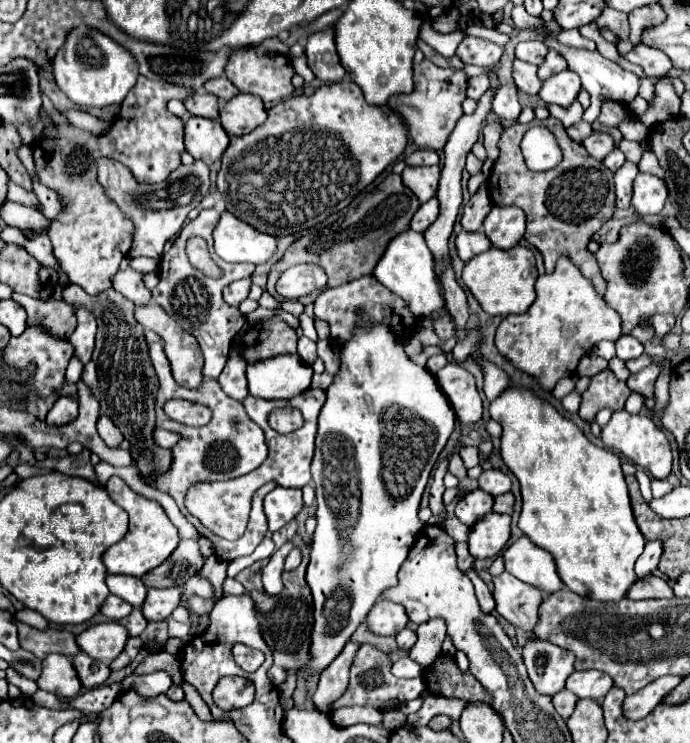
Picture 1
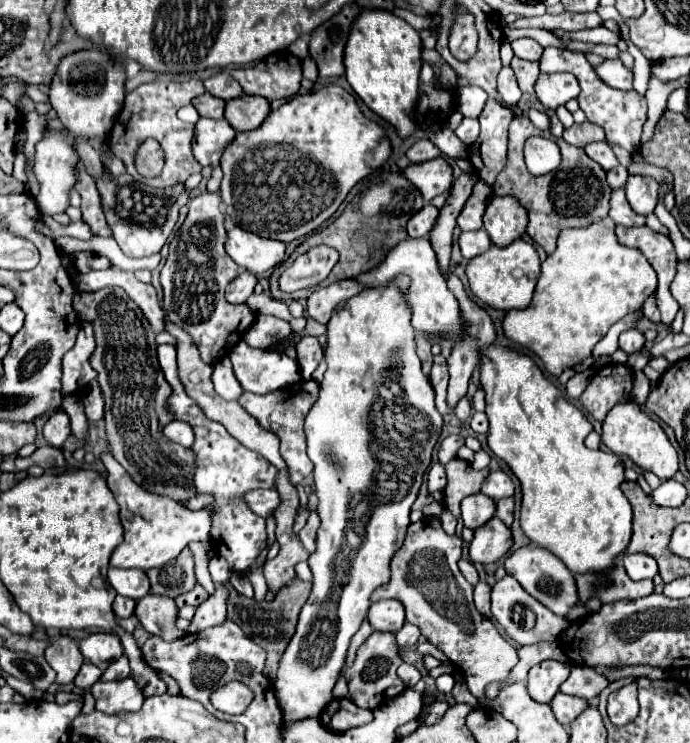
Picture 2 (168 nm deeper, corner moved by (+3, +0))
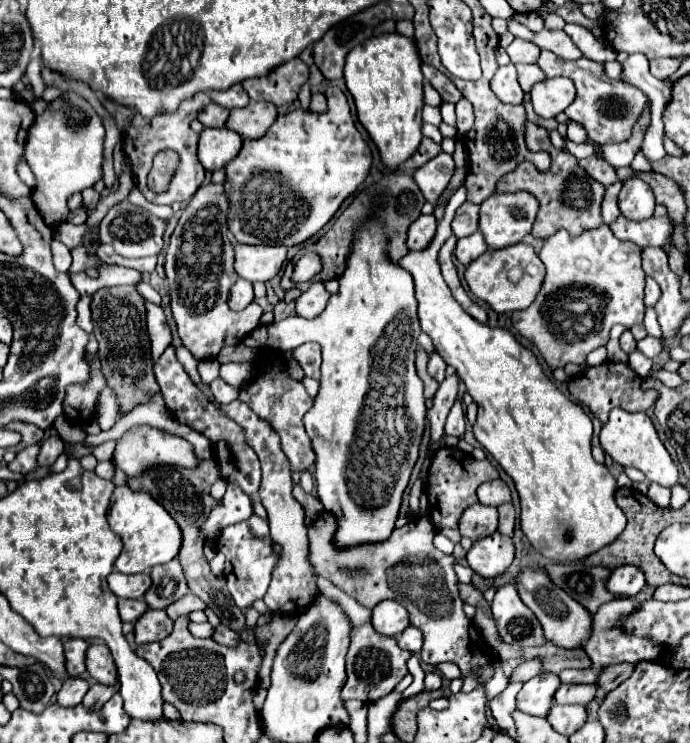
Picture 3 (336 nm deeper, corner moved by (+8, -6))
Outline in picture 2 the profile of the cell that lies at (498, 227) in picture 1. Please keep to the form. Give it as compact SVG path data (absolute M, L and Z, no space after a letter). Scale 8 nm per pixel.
M495 195L483 215L483 229L489 233L493 245L507 247L527 231L527 209L511 195Z

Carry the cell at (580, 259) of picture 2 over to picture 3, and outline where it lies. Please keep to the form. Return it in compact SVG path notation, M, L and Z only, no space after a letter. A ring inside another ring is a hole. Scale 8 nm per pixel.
M604 223L578 237L558 231L544 241L540 251L546 267L542 293L538 293L528 309L512 313L512 325L538 347L552 371L566 363L582 365L590 351L606 345L612 325L620 323L630 329L644 321L642 297L646 273L640 265L640 251L636 243L616 239ZM608 317L612 319L610 323L606 323ZM582 319L590 321L590 329L580 323Z

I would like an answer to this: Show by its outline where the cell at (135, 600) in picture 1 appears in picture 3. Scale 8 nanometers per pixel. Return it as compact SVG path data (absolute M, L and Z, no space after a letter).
M112 571L108 575L108 585L110 591L120 597L120 599L142 599L144 593L150 587L150 575L140 573L140 575L122 575L118 571Z

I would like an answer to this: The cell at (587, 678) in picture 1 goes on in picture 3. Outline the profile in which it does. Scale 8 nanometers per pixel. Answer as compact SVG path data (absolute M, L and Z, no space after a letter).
M560 685L554 699L556 703L574 703L588 705L596 695L596 685Z

